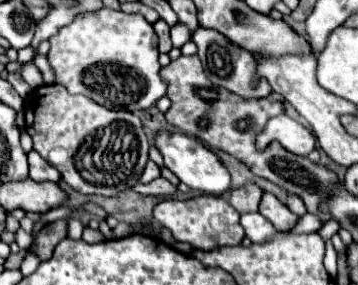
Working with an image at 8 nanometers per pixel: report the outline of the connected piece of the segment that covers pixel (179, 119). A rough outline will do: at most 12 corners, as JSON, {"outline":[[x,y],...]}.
{"outline":[[198,56],[160,70],[168,124],[318,210],[332,170],[256,136],[282,102],[238,98]]}

